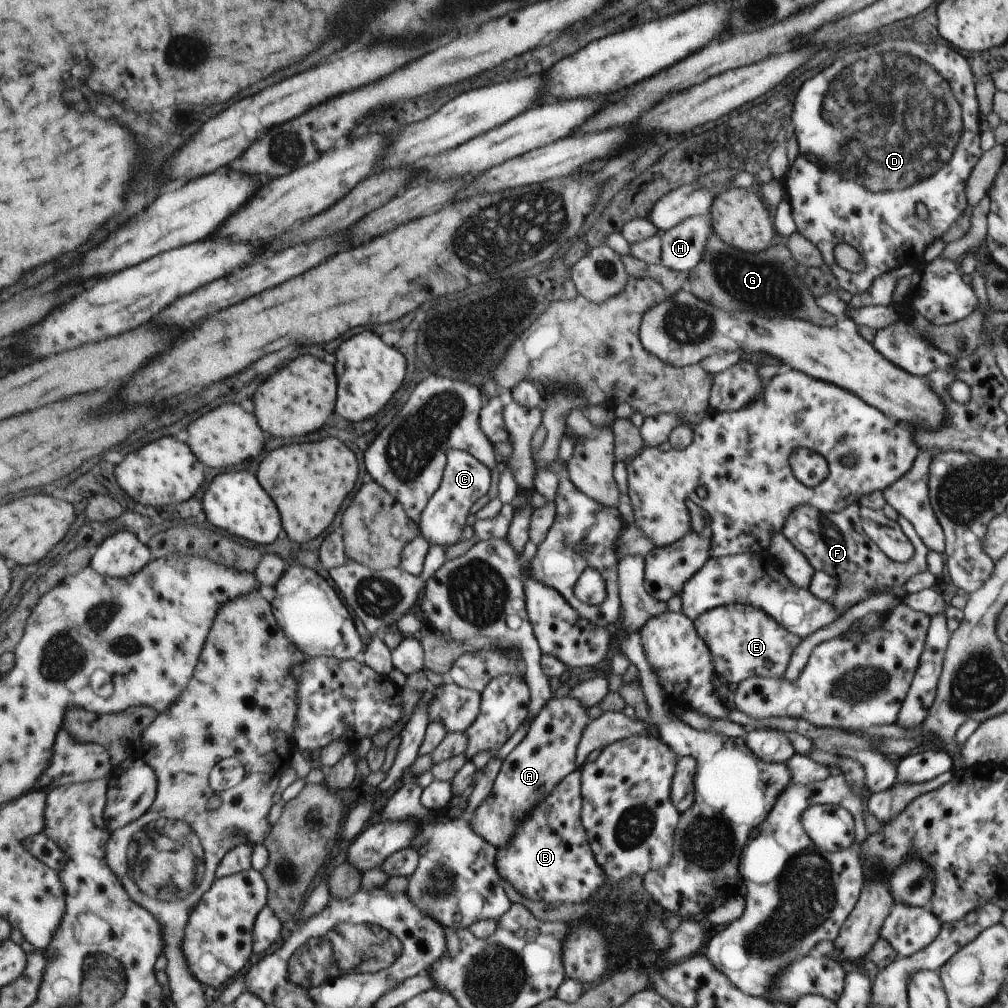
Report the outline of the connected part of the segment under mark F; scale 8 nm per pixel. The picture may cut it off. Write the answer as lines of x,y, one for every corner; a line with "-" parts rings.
808,505
796,507
785,518
780,532
803,554
813,571
825,572
837,579
838,583
860,583
866,588
875,586
893,589
901,587
911,576
926,570
926,555
929,551
905,518
898,517
896,522
912,545
913,553
907,560
893,561
862,532
858,522
858,508
858,505
850,505
837,513
821,513

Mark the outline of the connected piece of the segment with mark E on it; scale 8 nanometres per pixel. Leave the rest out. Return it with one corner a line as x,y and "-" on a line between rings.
732,603
697,616
697,634
707,643
718,676
737,684
750,677
781,677
786,670
791,650
799,637
789,633
773,617
760,609

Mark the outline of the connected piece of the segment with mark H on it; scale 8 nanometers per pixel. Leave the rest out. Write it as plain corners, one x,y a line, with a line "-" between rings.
689,217
681,220
676,226
659,234
660,264
670,270
688,274
703,259
708,237
712,234
711,223
703,218

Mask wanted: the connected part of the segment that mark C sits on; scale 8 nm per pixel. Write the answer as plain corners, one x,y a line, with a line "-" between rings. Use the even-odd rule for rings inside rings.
452,449
447,455
447,464
444,468
444,478
439,490
432,496
428,506
420,515
419,534
429,544
431,549
436,546
451,546
461,542
461,530
465,528
467,517
471,516
469,508
475,500
487,494
489,490
490,470
487,470
479,460
462,449

